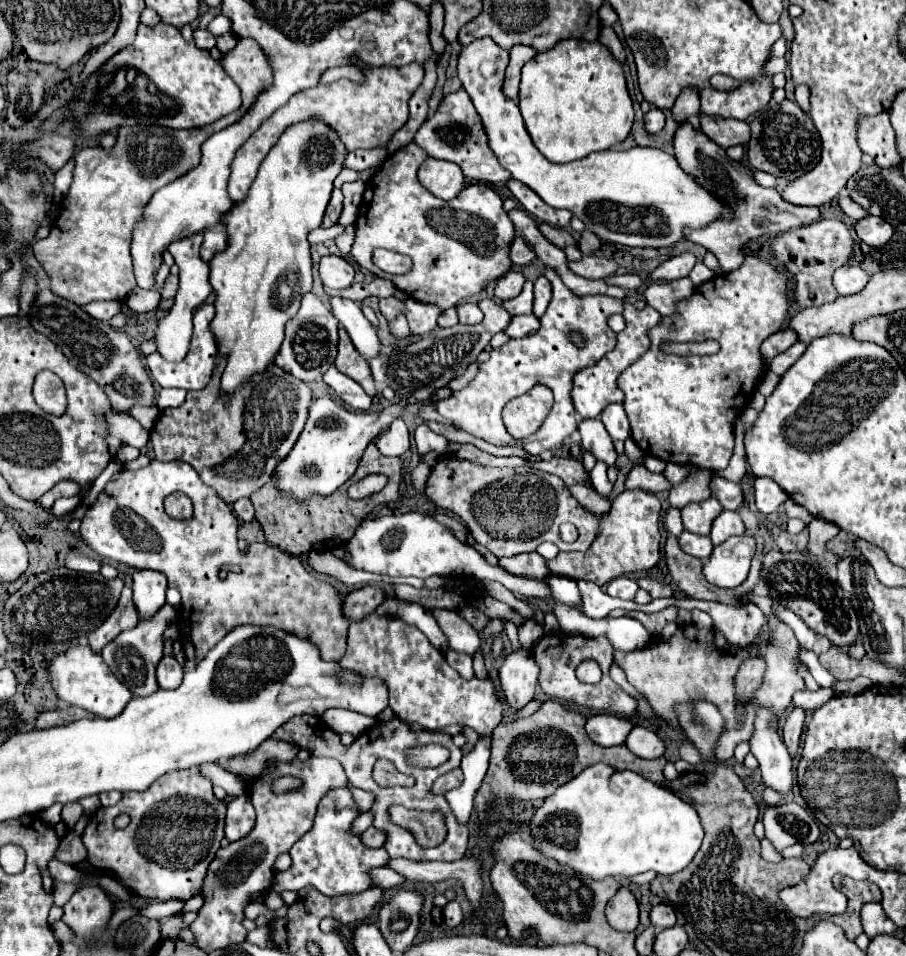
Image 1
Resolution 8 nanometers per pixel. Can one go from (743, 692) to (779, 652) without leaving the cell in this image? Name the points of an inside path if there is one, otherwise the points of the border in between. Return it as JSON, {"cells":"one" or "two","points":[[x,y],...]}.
{"cells":"two","points":[[752,702],[754,693],[759,689],[766,670],[764,661],[754,655]]}

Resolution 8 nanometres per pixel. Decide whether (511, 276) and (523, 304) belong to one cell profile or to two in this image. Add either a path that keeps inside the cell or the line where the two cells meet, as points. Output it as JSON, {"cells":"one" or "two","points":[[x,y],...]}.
{"cells":"two","points":[[500,301],[512,300],[513,298],[519,296],[526,282]]}

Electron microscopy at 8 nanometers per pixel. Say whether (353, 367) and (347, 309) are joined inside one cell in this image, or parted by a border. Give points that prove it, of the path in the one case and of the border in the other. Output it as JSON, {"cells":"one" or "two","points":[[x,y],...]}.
{"cells":"two","points":[[339,326],[343,327],[348,332],[348,335],[351,337],[353,346],[355,347],[355,350],[359,352],[359,354],[369,363]]}

